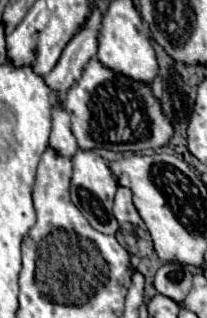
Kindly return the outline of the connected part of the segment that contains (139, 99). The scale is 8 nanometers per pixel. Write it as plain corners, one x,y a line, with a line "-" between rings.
95,57
85,65
83,75
69,87
65,107
71,115
71,131
81,149
145,151
161,147
171,139
171,123
163,119
161,105
153,99
151,87
127,77
123,87
123,75
107,71

